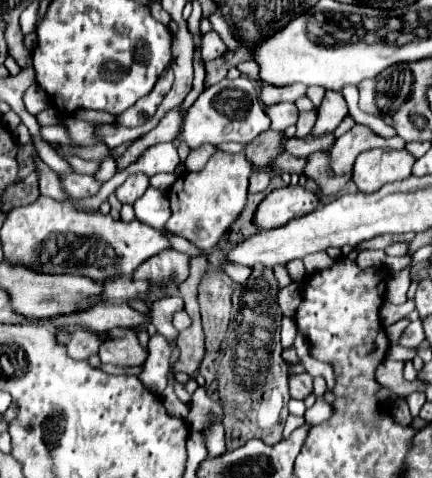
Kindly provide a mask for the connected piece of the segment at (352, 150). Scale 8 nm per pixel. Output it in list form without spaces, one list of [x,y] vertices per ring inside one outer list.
[[[355,125],[351,131],[341,135],[331,147],[331,169],[337,175],[347,175],[353,169],[353,161],[361,151],[369,151],[375,147],[383,149],[405,149],[405,141],[401,137],[383,139],[375,135],[365,125]]]

